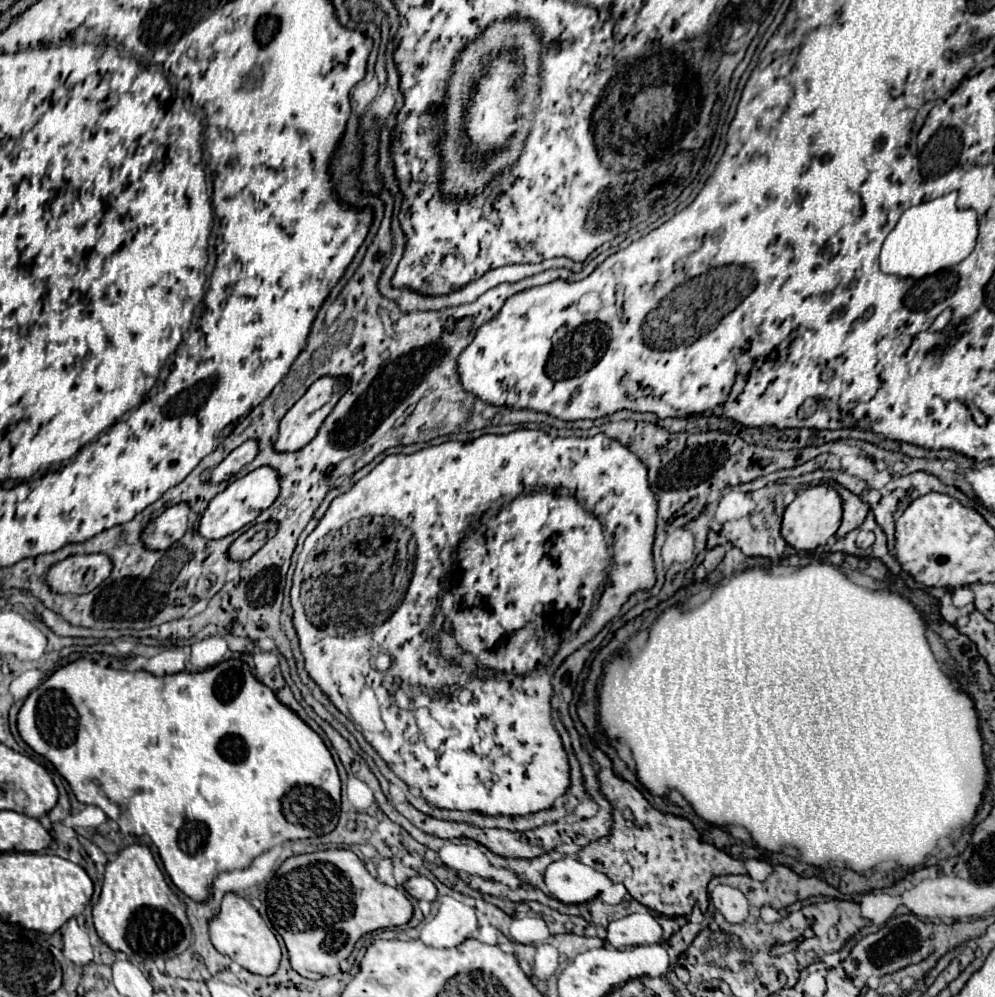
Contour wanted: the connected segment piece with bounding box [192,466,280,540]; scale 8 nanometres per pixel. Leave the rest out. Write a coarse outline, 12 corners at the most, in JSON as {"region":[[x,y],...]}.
{"region":[[268,466],[236,478],[192,524],[208,540],[244,528],[280,494]]}

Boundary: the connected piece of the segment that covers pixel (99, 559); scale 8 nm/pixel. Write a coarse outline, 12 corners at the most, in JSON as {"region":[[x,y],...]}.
{"region":[[104,554],[68,556],[46,572],[58,594],[86,594],[112,572]]}

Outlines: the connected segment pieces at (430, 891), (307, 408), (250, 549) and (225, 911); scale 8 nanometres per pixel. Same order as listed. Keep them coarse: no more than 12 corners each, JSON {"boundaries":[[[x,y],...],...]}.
{"boundaries":[[[426,876],[404,884],[416,900],[436,900],[436,886]],[[336,378],[316,380],[280,420],[276,452],[296,452],[332,412]],[[256,524],[242,532],[228,548],[234,562],[248,560],[260,550]],[[224,896],[210,940],[252,974],[272,976],[282,950],[248,900]]]}

